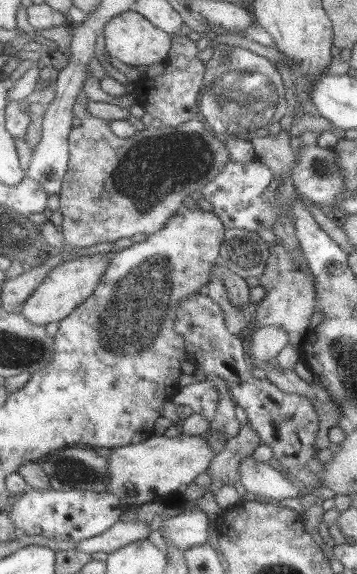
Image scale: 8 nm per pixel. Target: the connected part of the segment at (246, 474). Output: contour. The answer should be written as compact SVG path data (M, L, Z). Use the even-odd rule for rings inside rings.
M252 455L241 462L239 477L243 487L261 500L299 497L299 484L295 480L273 468L269 462L257 462Z

